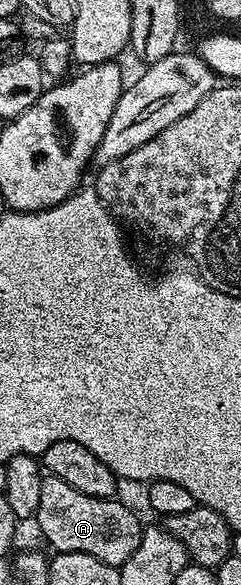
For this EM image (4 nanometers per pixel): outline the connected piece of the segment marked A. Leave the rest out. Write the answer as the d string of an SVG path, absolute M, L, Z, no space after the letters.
M46 474L40 484L40 508L36 515L38 530L46 537L51 551L59 554L84 552L96 556L96 560L104 560L104 564L120 568L128 556L140 548L144 526L124 503L118 501L84 496L84 492L76 492L72 484L64 484L64 480Z

